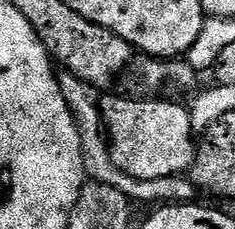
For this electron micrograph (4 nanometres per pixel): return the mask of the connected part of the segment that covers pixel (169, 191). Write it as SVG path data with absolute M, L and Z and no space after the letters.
M68 71L60 72L58 81L61 94L64 101L69 104L69 110L72 112L72 117L80 133L80 151L83 153L84 173L88 180L115 187L117 191L121 191L126 198L135 203L137 201L151 203L150 205L191 203L198 198L199 190L190 178L174 175L172 177L160 177L157 180L137 180L115 167L115 163L110 157L104 125L101 122L100 106L98 100L92 97L92 95L94 96L92 88Z

